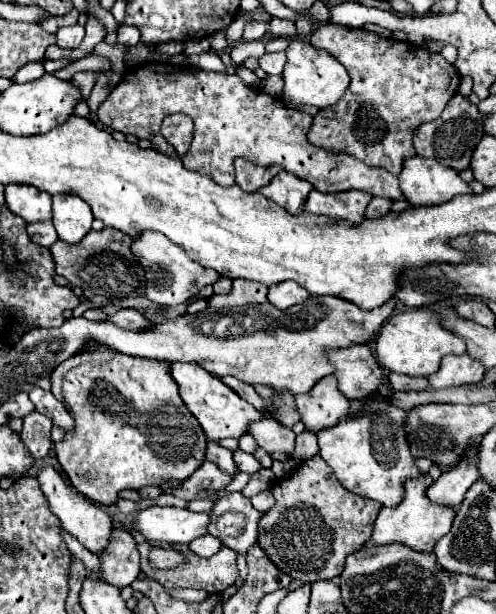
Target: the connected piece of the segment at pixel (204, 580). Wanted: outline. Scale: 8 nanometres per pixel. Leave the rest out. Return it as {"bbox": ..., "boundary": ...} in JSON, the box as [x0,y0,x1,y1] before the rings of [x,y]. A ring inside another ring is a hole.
{"bbox":[137,541,238,593],"boundary":[[[150,541],[139,544],[137,547],[140,547],[140,557],[142,557],[142,573],[146,573],[146,577],[150,579],[156,579],[160,581],[162,585],[174,585],[174,587],[192,587],[192,589],[204,589],[206,593],[222,593],[224,589],[228,589],[230,585],[236,583],[236,573],[238,573],[238,567],[236,567],[236,553],[232,553],[232,549],[228,547],[222,547],[216,555],[212,555],[210,559],[204,559],[204,557],[198,557],[196,553],[192,553],[188,549],[188,545],[179,545],[179,544],[160,544],[160,547],[165,549],[174,549],[180,551],[188,563],[180,569],[172,569],[172,571],[158,571],[158,569],[152,569],[150,563],[148,563],[148,551],[150,547],[158,546],[158,544]]]}

